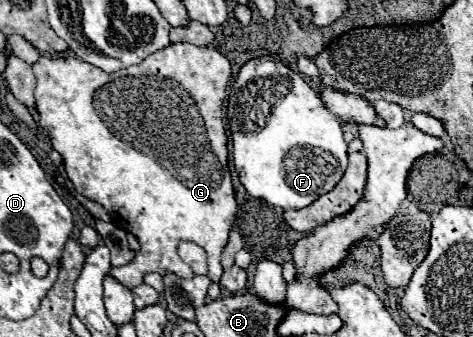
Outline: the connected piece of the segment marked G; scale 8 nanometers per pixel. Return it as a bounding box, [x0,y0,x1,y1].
[32,43,238,289]

